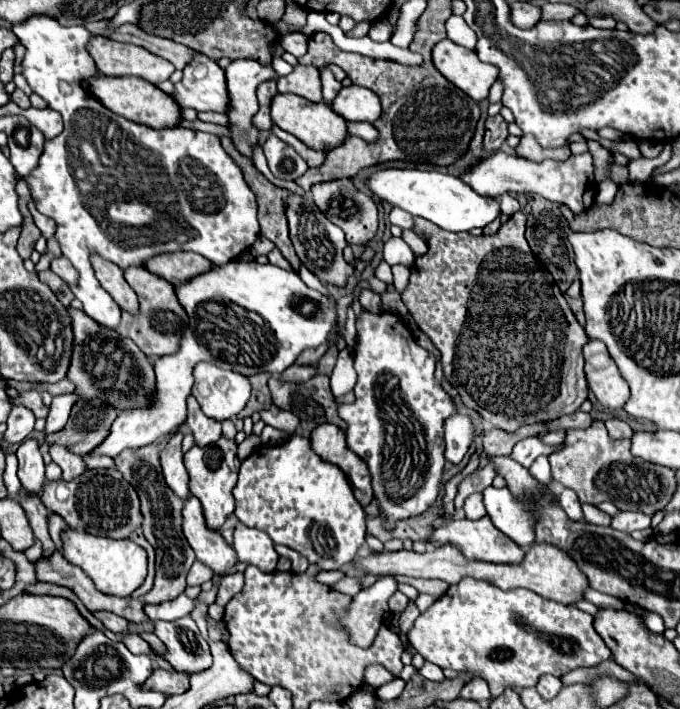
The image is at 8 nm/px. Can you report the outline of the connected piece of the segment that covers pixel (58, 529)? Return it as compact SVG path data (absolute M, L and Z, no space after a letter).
M55 513L49 515L49 533L51 533L51 539L53 543L57 545L59 551L63 551L63 541L61 541L61 535L69 529L69 525L65 525L65 519L63 517L57 517Z

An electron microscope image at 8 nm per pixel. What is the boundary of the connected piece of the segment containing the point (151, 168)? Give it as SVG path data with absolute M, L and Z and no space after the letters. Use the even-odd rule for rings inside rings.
M33 15L23 25L15 25L13 33L27 47L21 63L23 77L33 93L43 97L51 109L61 113L65 123L65 129L55 139L45 141L39 167L31 171L27 183L31 187L31 197L37 201L37 209L57 223L55 239L59 241L61 253L79 271L79 283L71 287L71 291L83 303L83 311L89 317L105 327L117 327L121 321L119 305L95 277L91 255L101 255L121 269L127 269L131 265L143 267L147 259L173 251L195 251L215 265L225 265L249 251L253 241L259 237L255 195L245 183L241 167L225 153L217 135L195 129L157 131L105 109L83 85L87 79L101 75L93 57L89 57L87 45L93 33L85 27L61 27L51 17ZM93 147L103 163L95 173Z

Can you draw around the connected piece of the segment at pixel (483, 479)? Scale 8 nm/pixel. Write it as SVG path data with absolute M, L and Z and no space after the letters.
M489 463L489 465L479 467L475 473L467 475L467 477L461 481L459 493L457 493L457 497L455 497L455 509L457 509L457 511L455 511L455 517L463 517L463 503L465 503L465 499L467 499L471 493L477 493L477 491L481 493L481 489L489 487L495 475L497 475L497 473L495 473L495 467Z

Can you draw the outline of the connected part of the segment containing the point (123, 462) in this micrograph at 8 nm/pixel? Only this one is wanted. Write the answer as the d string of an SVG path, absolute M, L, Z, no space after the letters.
M151 443L139 449L127 449L115 457L117 469L123 473L125 481L129 481L141 499L141 513L143 513L143 535L157 551L157 575L153 589L145 595L147 603L163 603L169 599L179 597L185 591L185 577L187 585L203 585L205 581L211 581L213 571L205 567L201 561L195 561L195 553L191 545L185 541L185 535L181 533L181 509L183 501L165 485L165 479L161 477L161 461L159 461L159 445Z

